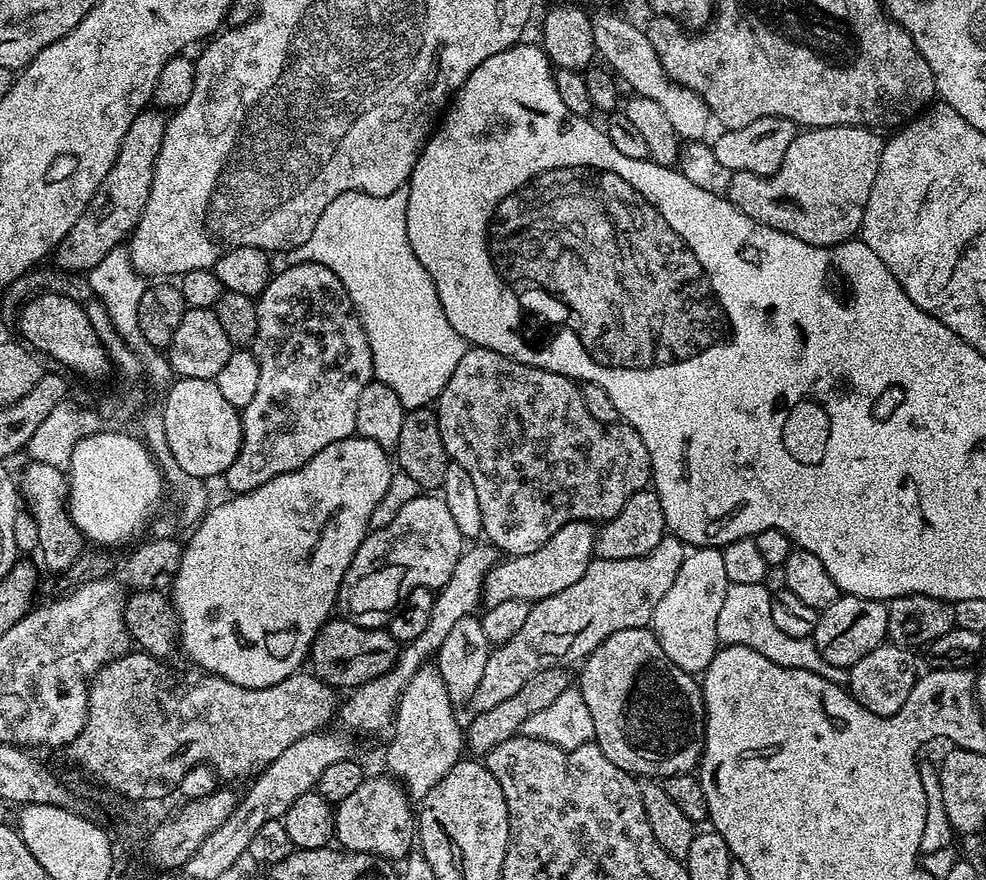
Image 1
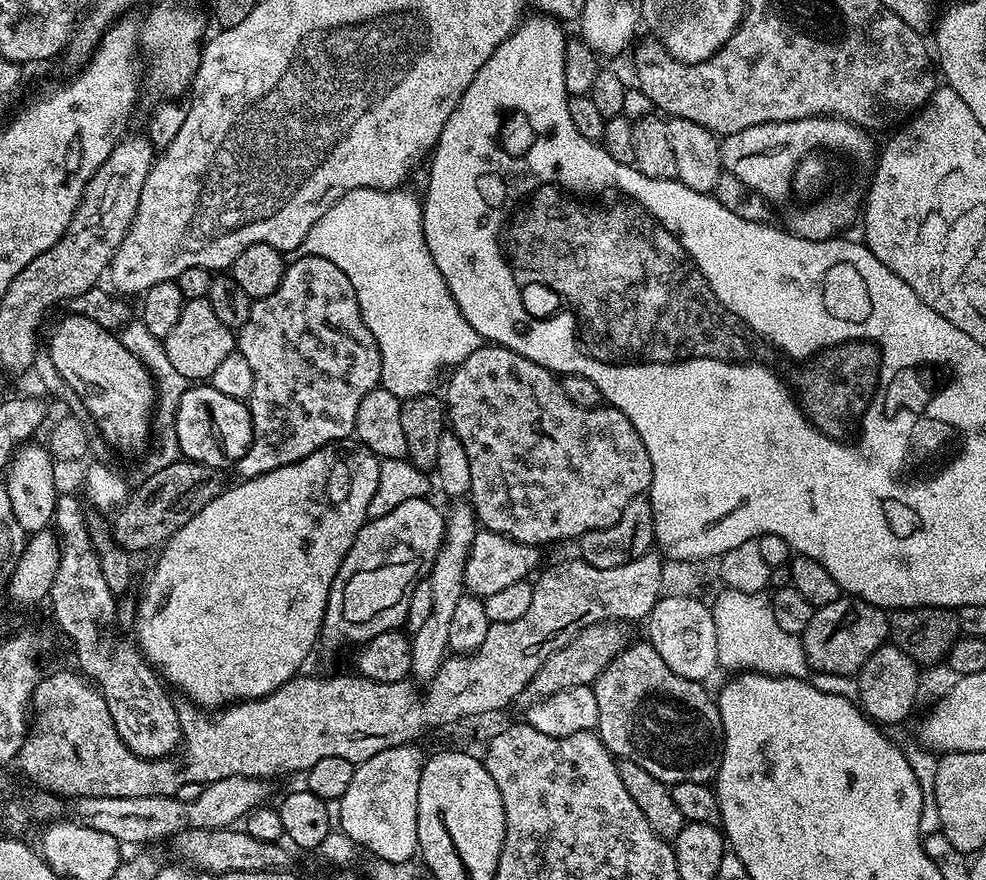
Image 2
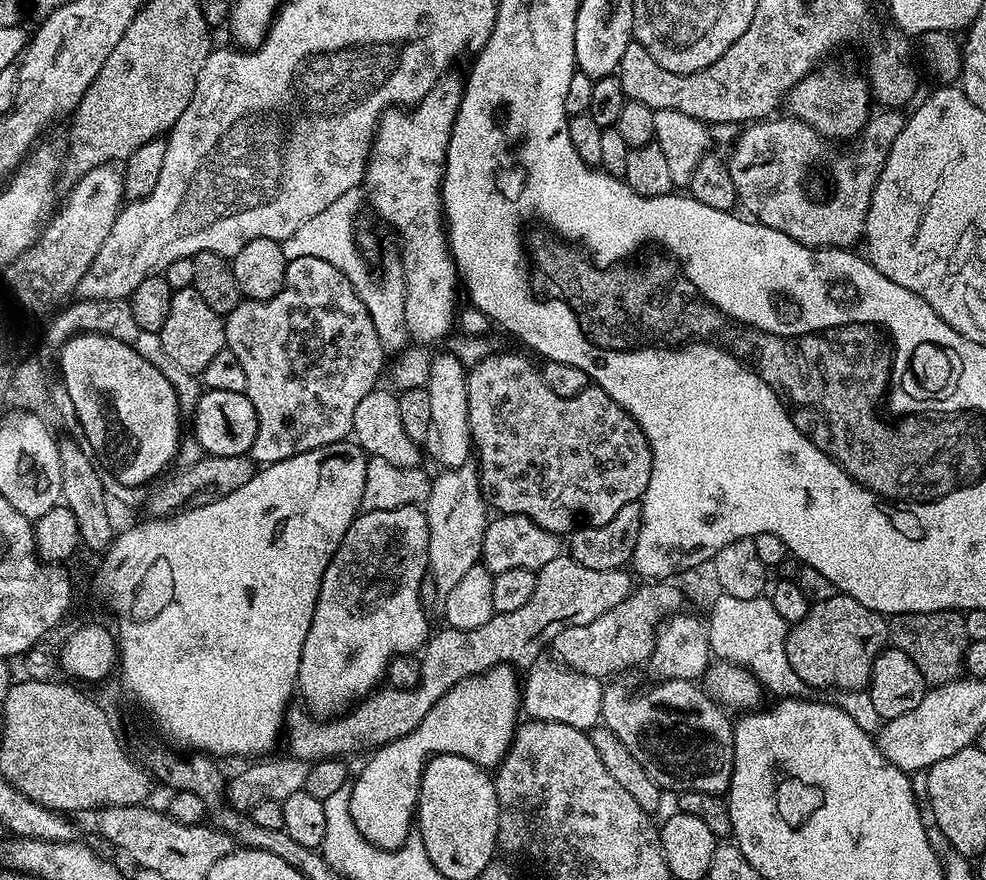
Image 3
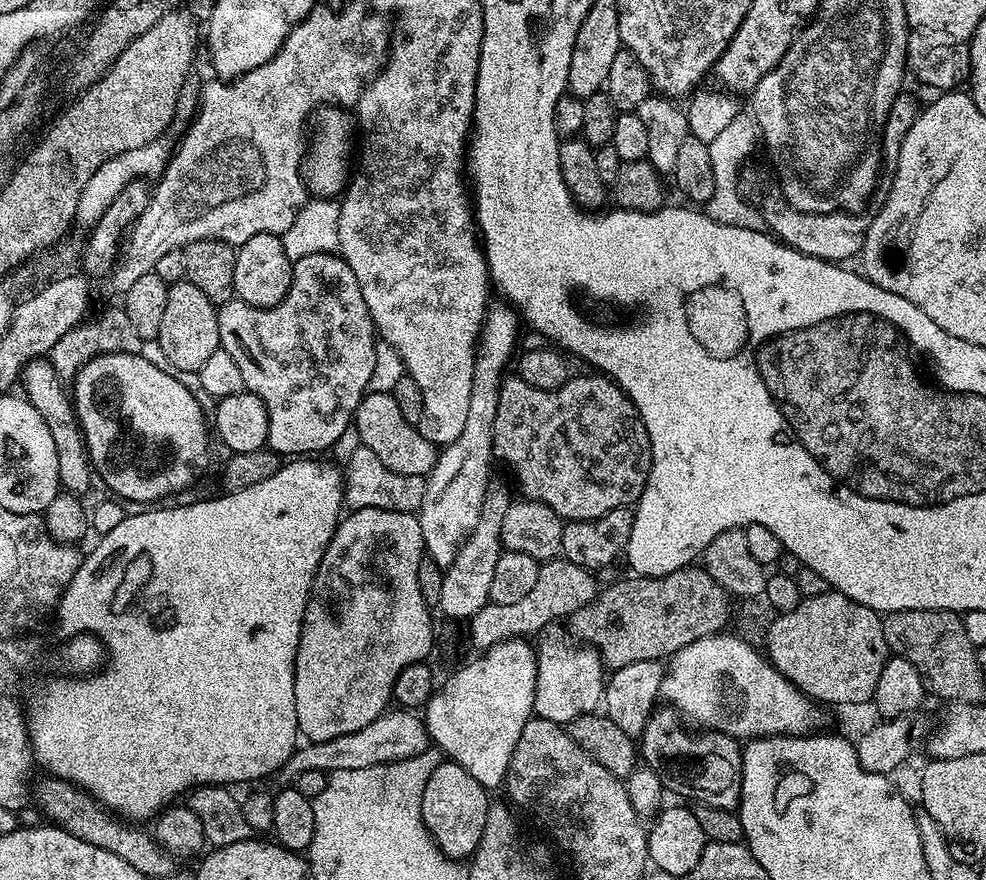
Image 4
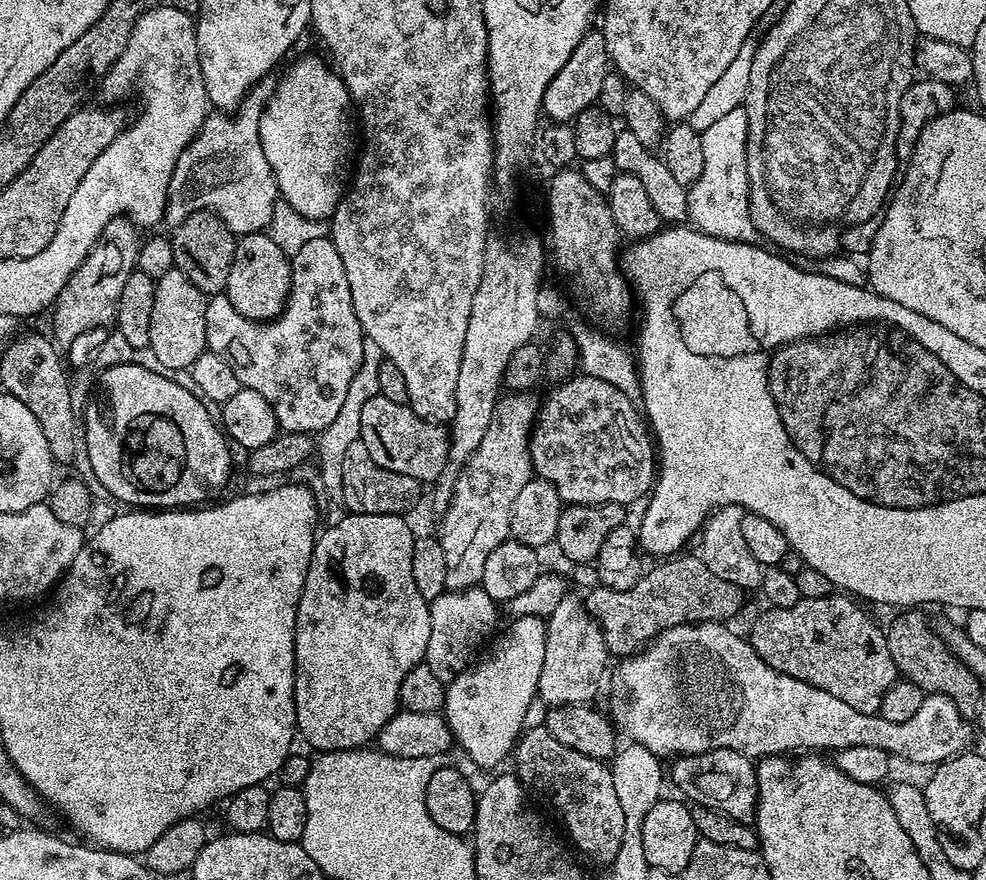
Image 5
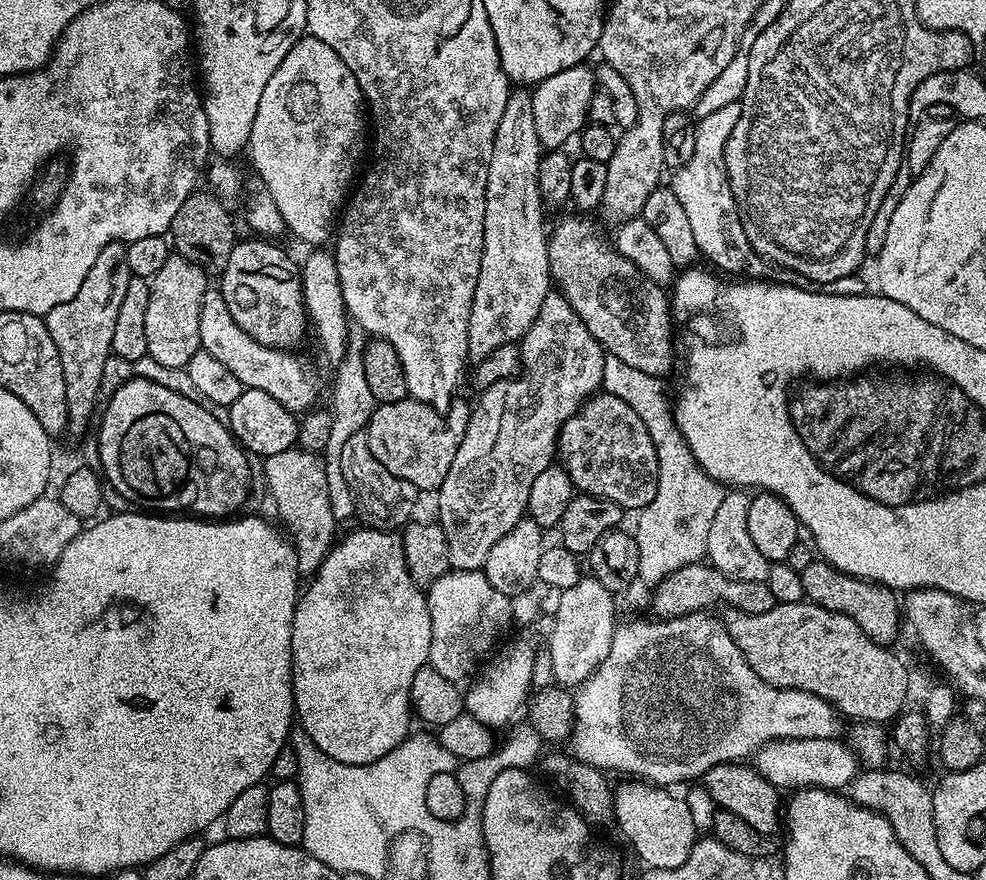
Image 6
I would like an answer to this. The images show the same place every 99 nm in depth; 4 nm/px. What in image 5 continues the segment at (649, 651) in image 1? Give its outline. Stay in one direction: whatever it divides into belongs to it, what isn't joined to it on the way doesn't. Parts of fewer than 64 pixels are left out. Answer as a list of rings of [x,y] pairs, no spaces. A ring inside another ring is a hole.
[[[711,748],[706,754],[675,757],[671,764],[671,783],[673,780],[680,787],[679,795],[685,801],[702,808],[713,808],[743,824],[755,821],[756,764],[749,757],[734,750]]]

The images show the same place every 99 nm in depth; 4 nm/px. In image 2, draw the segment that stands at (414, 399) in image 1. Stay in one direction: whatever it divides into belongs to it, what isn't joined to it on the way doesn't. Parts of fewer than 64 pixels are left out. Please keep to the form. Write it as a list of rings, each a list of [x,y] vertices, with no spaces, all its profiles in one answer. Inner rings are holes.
[[[401,186],[391,190],[350,190],[338,198],[338,202],[334,202],[334,206],[330,206],[330,210],[326,210],[326,214],[314,222],[314,226],[310,226],[310,232],[299,247],[305,256],[317,256],[326,258],[326,262],[334,262],[334,266],[338,266],[338,270],[350,278],[350,286],[354,286],[354,294],[358,298],[362,322],[366,322],[370,334],[374,334],[374,342],[378,342],[379,387],[390,390],[390,394],[402,402],[415,396],[429,395],[435,389],[432,387],[436,384],[436,374],[440,368],[455,368],[482,346],[478,330],[466,322],[462,310],[446,286],[446,278],[442,278],[438,266],[434,266],[434,258],[430,258],[420,221],[421,197],[406,189]]]

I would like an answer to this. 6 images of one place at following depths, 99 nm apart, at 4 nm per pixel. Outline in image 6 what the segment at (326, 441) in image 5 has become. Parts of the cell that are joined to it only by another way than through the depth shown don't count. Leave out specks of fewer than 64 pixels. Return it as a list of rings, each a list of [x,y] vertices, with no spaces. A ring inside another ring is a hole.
[[[355,324],[349,325],[344,355],[337,363],[339,366],[332,384],[332,403],[330,403],[332,427],[329,439],[322,451],[322,459],[325,466],[326,482],[328,483],[328,501],[332,515],[337,522],[344,522],[344,520],[355,515],[353,494],[346,482],[345,475],[341,472],[342,449],[346,446],[346,441],[351,435],[363,431],[367,427],[368,420],[372,417],[372,411],[377,405],[370,392],[370,386],[367,385],[365,370],[363,369],[362,358],[367,341],[368,335],[364,328]]]

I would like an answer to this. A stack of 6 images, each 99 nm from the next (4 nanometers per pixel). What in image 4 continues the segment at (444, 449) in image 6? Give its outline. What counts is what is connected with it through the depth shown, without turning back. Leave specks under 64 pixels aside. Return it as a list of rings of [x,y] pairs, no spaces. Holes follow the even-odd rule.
[[[369,391],[356,407],[354,427],[360,435],[360,443],[365,448],[374,450],[382,462],[382,466],[390,466],[390,470],[398,470],[398,474],[414,474],[427,477],[435,466],[438,455],[437,445],[422,438],[417,425],[406,422],[398,410],[398,402],[394,402],[392,393],[374,393]]]

